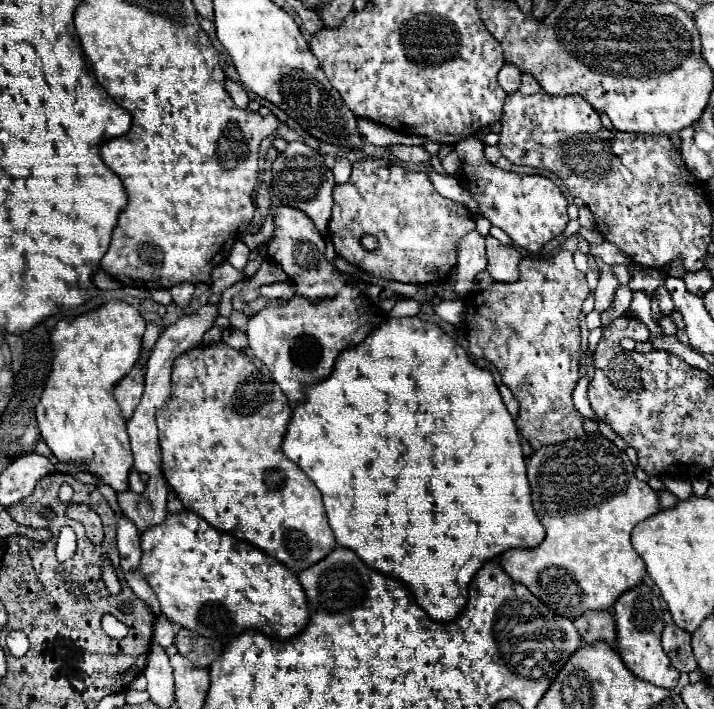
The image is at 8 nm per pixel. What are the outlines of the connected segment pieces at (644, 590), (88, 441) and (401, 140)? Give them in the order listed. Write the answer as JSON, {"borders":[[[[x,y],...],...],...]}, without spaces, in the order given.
{"borders":[[[[642,580],[638,586],[626,590],[614,604],[614,618],[616,618],[616,632],[618,632],[618,654],[622,656],[628,670],[632,670],[638,678],[660,686],[660,688],[674,688],[678,684],[678,670],[668,662],[668,656],[662,650],[660,636],[664,630],[664,618],[660,608],[660,596],[654,594],[652,586]]],[[[110,300],[88,314],[76,316],[72,322],[58,322],[50,332],[52,342],[52,370],[46,380],[42,398],[36,406],[36,418],[40,434],[52,454],[62,462],[88,462],[88,470],[100,476],[102,482],[110,484],[116,492],[128,488],[128,472],[132,468],[132,452],[126,434],[126,420],[120,414],[118,404],[112,396],[112,386],[122,380],[140,356],[142,334],[146,322],[140,312],[122,300]]],[[[358,118],[358,128],[364,134],[364,138],[368,142],[372,142],[374,146],[392,146],[392,144],[418,144],[422,146],[426,142],[426,138],[422,136],[412,136],[412,134],[398,134],[378,122],[366,120],[366,118]]]]}

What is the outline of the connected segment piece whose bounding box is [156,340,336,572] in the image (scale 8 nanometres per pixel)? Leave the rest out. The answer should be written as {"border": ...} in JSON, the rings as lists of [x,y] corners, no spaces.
{"border":[[[220,340],[210,346],[196,346],[176,358],[172,364],[172,402],[158,410],[156,420],[160,426],[162,474],[184,508],[200,514],[222,532],[238,532],[236,538],[254,544],[298,572],[322,560],[336,546],[336,540],[326,520],[320,490],[282,452],[280,444],[290,416],[292,406],[280,386],[264,378],[242,350],[234,350]]]}

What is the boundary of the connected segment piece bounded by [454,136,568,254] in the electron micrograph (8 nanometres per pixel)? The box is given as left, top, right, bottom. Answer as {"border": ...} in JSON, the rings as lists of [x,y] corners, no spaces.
{"border":[[[466,138],[454,146],[462,160],[462,174],[472,200],[478,204],[482,216],[486,216],[494,226],[504,230],[512,242],[526,252],[540,252],[544,244],[560,236],[568,222],[568,202],[560,188],[546,176],[538,174],[516,174],[490,164],[484,158],[484,148],[478,138]]]}

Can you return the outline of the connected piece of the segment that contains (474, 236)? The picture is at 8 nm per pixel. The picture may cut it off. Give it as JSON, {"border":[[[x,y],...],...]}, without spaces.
{"border":[[[478,230],[468,232],[458,244],[458,274],[455,276],[454,290],[458,297],[468,294],[474,287],[478,272],[486,268],[484,236]]]}

